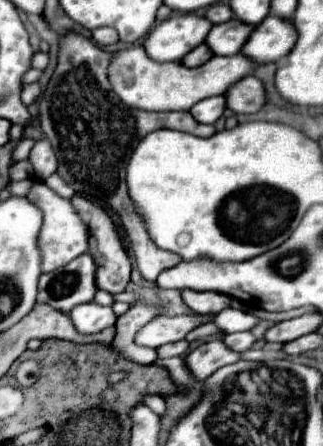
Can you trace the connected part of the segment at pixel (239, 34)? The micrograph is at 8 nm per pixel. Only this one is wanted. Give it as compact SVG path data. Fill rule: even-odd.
M228 20L226 24L212 26L212 30L206 36L206 46L216 56L234 56L240 52L242 44L246 42L246 36L250 36L252 28L246 28L246 24L238 20Z

